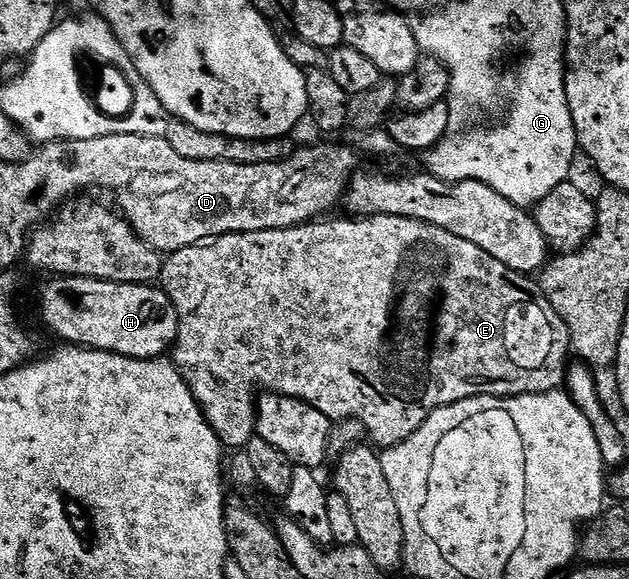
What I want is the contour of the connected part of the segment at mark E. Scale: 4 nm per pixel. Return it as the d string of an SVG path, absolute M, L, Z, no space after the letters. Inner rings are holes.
M369 215L367 217L343 217L344 219L336 219L333 223L324 223L325 221L309 221L300 224L299 227L287 227L286 229L270 229L269 231L247 231L246 233L234 233L233 235L220 235L211 241L203 243L195 243L192 247L187 247L181 251L173 251L163 260L158 280L159 286L168 294L168 299L174 305L176 310L176 341L170 348L171 366L176 368L176 372L180 374L180 382L184 383L190 389L190 393L194 397L194 401L200 407L201 414L204 415L204 422L207 430L215 435L217 444L228 447L247 448L248 442L254 437L256 429L256 416L258 414L257 406L254 404L254 395L252 399L252 387L261 387L259 390L264 393L274 395L285 395L291 399L302 401L306 405L310 405L314 409L318 409L318 413L322 413L327 419L333 421L343 421L346 419L357 419L362 424L366 432L367 438L371 440L377 448L387 449L389 447L397 447L402 441L406 441L413 435L417 429L424 424L425 419L432 414L433 411L440 407L449 407L458 401L466 401L473 399L479 395L499 395L501 397L511 397L514 395L537 395L538 393L546 393L563 388L566 383L566 372L570 366L570 348L572 338L568 336L568 326L562 321L562 317L558 317L558 313L548 305L548 298L539 286L529 276L520 274L519 271L510 269L506 265L502 265L502 261L494 261L494 257L490 257L490 253L486 253L486 249L478 249L478 245L473 245L471 241L462 241L462 237L454 237L454 233L446 233L446 229L438 229L438 225L430 225L426 221L418 221L410 217L390 217L389 215Z

